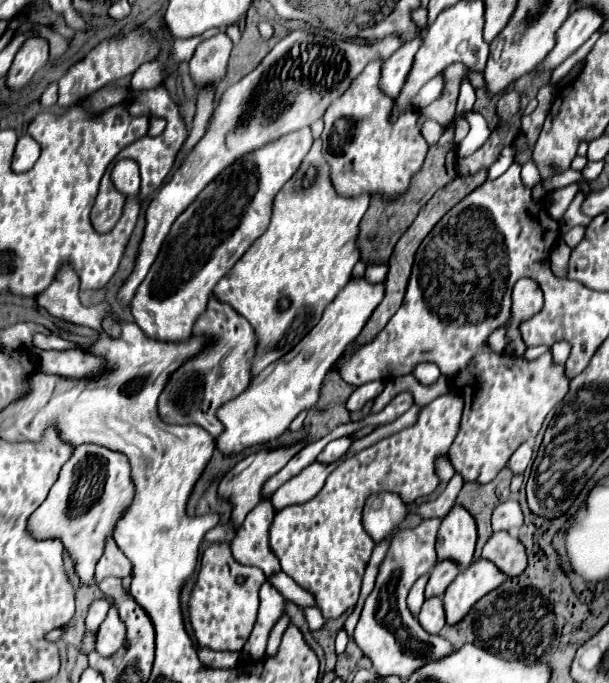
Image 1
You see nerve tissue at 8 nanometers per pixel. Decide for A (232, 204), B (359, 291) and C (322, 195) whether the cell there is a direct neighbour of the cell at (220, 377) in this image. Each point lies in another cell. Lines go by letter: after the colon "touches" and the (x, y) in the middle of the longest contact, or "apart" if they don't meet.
A: touches (200, 314)
B: touches (226, 402)
C: touches (247, 322)

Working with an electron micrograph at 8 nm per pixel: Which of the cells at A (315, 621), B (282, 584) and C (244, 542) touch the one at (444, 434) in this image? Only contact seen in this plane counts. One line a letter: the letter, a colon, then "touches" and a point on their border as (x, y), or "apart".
A: touches (321, 612)
B: touches (301, 586)
C: touches (268, 544)

